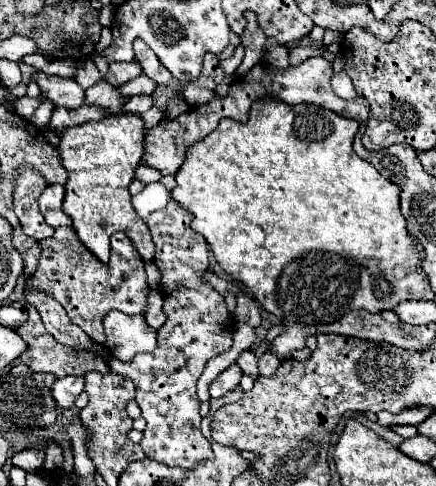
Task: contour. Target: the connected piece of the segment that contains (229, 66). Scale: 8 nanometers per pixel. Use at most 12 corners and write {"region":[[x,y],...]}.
{"region":[[236,47],[230,59],[220,61],[226,73],[234,73],[244,57],[244,47]]}

